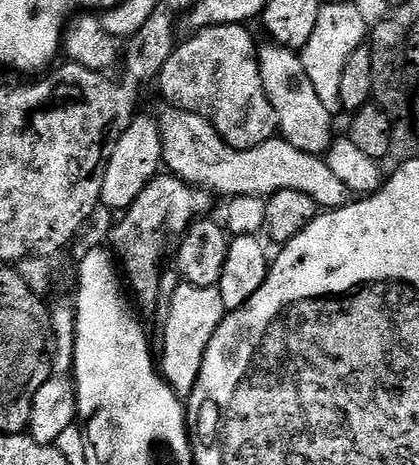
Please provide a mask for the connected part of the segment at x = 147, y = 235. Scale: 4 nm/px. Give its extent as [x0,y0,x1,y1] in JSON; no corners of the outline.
[109,173,212,320]

